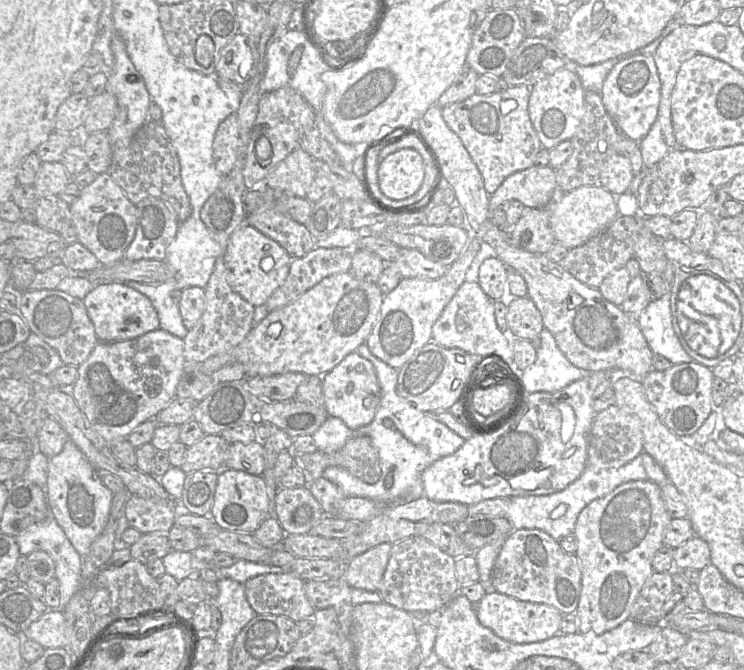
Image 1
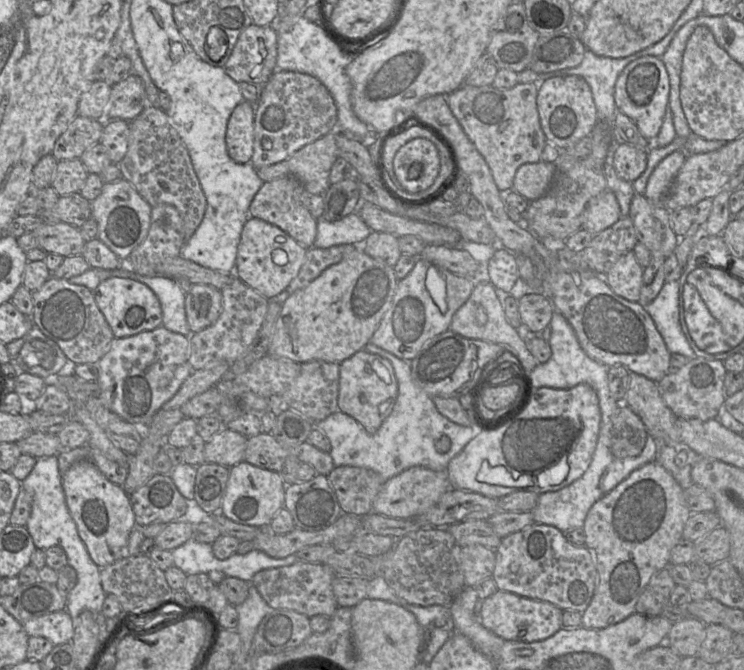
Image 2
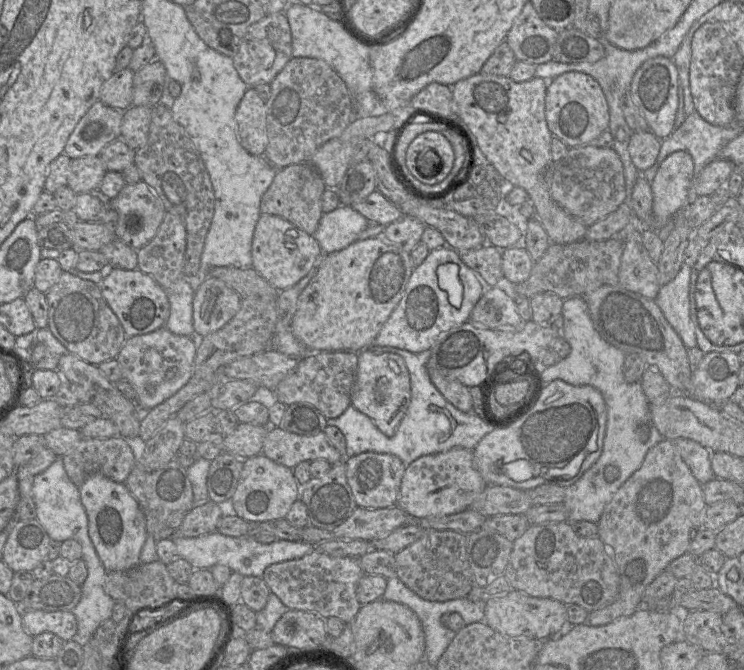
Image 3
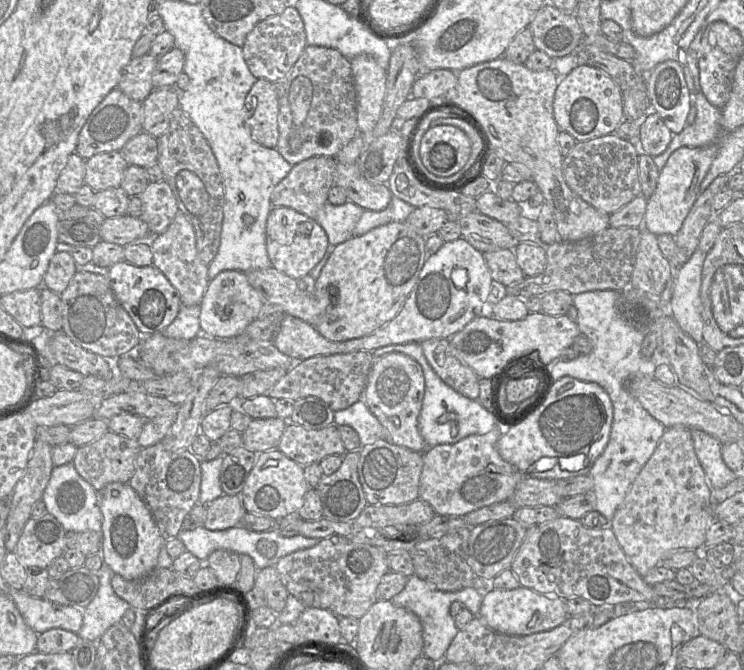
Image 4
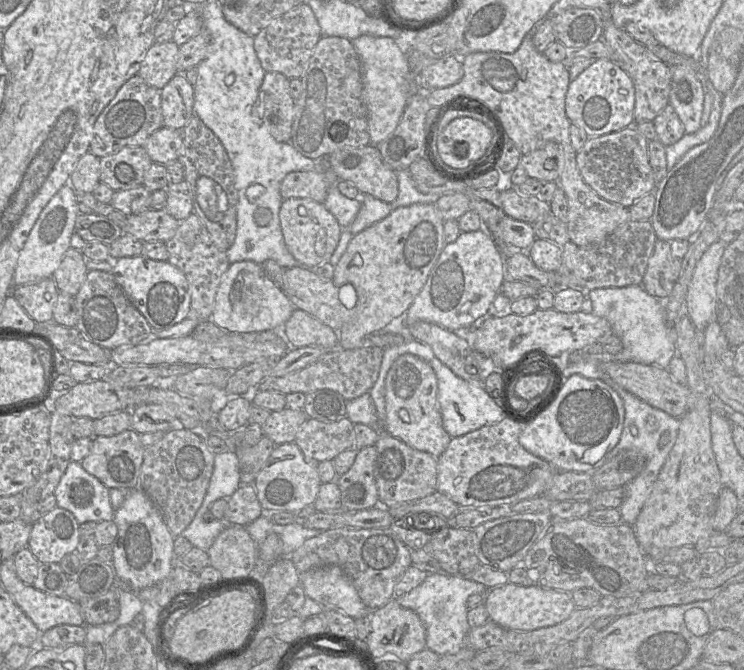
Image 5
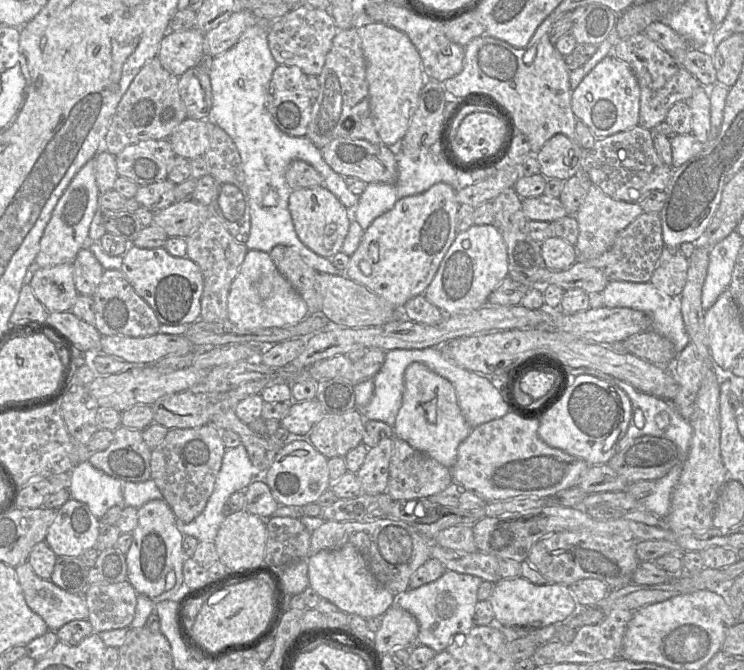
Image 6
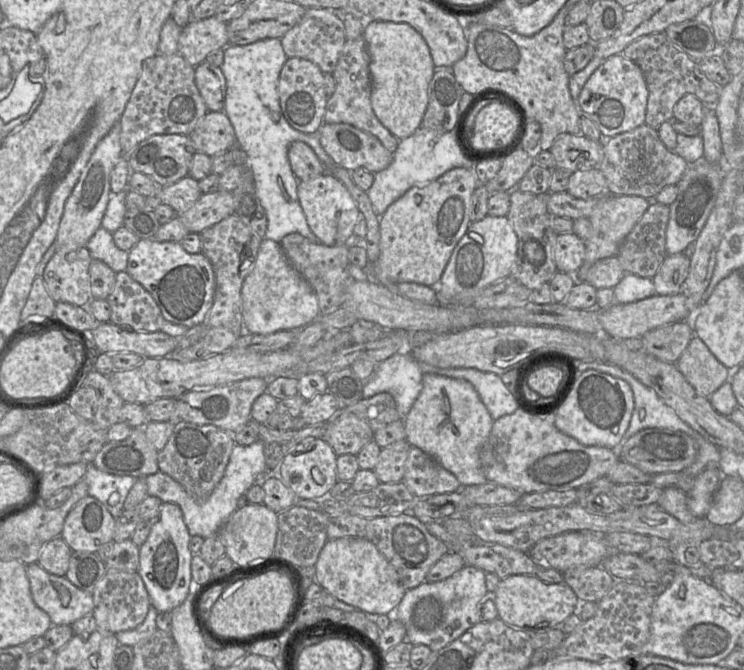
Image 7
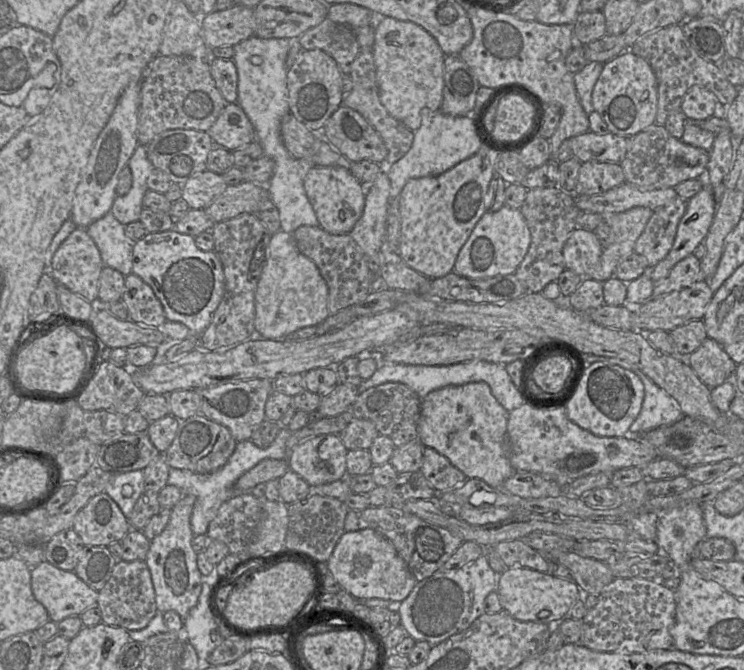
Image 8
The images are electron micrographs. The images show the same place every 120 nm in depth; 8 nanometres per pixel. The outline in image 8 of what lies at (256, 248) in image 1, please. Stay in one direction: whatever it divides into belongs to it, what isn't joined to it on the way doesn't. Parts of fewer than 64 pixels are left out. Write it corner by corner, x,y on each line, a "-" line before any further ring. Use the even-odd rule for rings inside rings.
346,167
310,168
304,176
304,189
318,219
319,227
330,234
348,234
363,212
366,187

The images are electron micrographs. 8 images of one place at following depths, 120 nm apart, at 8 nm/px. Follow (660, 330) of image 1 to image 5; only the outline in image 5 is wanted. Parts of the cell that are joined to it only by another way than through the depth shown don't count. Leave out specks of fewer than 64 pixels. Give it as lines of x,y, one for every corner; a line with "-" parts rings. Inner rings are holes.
717,241
708,247
697,262
688,286
686,297
688,313
700,333
715,316
718,269
727,244

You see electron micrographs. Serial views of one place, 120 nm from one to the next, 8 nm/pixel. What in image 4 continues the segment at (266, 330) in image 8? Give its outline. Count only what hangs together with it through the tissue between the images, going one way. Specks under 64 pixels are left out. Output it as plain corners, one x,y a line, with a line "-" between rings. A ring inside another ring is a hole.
237,270
223,271
210,280
203,299
200,303
200,327
203,333
208,334
207,338
233,338
242,334
247,326
258,316
265,301
256,289
248,282
245,272

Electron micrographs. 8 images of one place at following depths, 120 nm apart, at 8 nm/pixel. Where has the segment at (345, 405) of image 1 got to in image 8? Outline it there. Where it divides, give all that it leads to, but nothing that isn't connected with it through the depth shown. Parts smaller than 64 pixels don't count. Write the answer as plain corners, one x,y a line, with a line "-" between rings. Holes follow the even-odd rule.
472,382
461,386
447,386
430,392
422,399
420,419
417,424
419,441
425,446
444,455
468,479
477,478
494,488
502,488
503,483
517,471
509,459
507,437
507,411
493,396
485,382

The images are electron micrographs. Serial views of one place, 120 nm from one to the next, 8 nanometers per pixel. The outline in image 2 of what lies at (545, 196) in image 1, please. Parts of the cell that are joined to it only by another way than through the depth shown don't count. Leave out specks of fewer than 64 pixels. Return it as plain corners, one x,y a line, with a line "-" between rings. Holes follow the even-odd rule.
539,161
521,165
514,176
513,188
530,202
543,196
550,187
556,172
551,162

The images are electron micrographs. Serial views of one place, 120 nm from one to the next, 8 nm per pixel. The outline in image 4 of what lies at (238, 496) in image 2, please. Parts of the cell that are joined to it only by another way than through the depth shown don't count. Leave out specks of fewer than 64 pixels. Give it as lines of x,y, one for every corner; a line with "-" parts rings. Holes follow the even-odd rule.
278,448
260,452
241,491
243,506
247,512
267,516
275,520
298,512
310,486
304,477
304,466
286,456

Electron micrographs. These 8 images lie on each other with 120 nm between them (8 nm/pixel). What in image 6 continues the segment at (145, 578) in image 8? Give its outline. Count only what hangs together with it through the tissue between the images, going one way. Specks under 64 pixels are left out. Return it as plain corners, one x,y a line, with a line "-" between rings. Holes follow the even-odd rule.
126,579
112,584
92,584
84,593
88,621
94,632
123,628
135,616
138,593

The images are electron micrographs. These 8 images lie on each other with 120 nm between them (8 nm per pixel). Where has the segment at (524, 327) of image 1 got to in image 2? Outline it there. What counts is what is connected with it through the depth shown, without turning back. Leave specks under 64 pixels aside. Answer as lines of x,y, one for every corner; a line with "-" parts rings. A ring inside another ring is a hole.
527,291
518,301
521,322
530,331
539,332
549,326
555,309
542,291

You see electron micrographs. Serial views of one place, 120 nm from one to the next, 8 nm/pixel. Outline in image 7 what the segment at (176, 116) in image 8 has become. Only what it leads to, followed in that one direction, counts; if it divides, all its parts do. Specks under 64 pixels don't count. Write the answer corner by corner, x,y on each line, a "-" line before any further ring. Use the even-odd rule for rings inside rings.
157,53
148,59
119,119
123,156
153,135
189,135
208,112
195,83
195,67
181,55

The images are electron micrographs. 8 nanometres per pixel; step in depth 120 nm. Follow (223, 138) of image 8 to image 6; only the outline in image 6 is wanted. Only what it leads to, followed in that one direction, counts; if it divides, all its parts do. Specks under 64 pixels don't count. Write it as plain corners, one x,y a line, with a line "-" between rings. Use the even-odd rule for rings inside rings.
190,119
181,122
167,138
178,157
193,159
204,154
209,146
209,119

